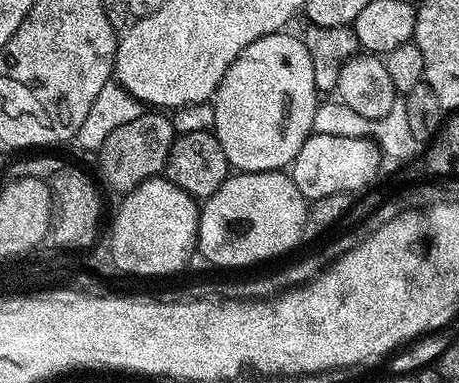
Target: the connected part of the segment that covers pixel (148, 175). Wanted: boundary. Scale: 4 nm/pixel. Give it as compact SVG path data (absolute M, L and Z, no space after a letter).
M143 110L140 118L119 126L104 138L104 146L98 149L97 175L102 175L101 183L111 188L117 194L131 192L136 186L140 186L145 180L151 180L154 176L162 176L166 171L168 154L172 150L176 133L170 116L158 110Z

